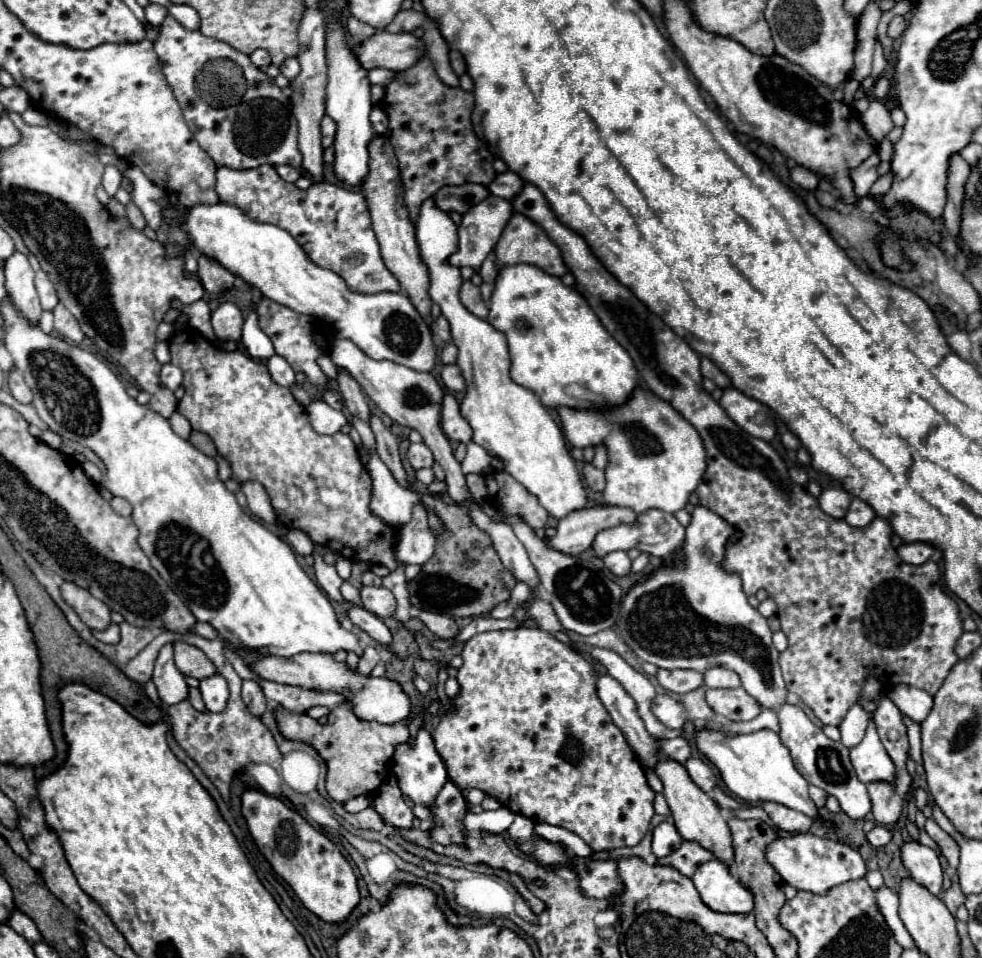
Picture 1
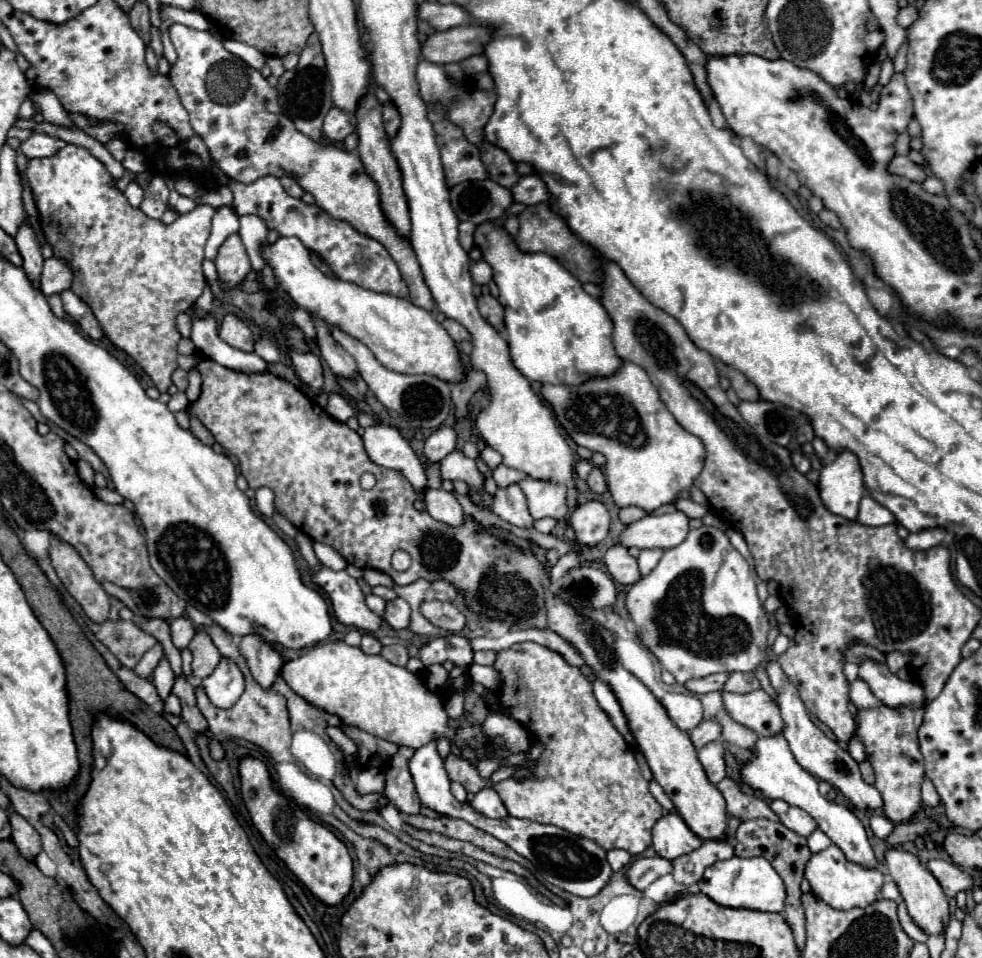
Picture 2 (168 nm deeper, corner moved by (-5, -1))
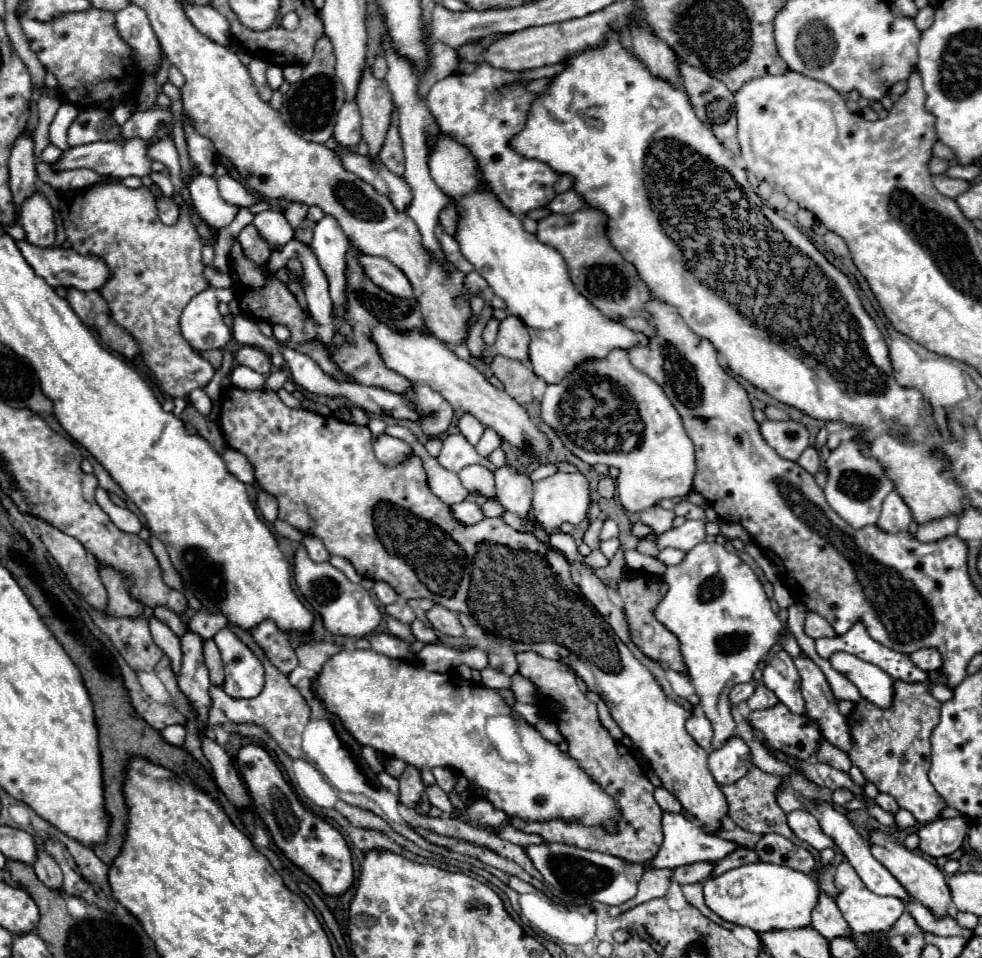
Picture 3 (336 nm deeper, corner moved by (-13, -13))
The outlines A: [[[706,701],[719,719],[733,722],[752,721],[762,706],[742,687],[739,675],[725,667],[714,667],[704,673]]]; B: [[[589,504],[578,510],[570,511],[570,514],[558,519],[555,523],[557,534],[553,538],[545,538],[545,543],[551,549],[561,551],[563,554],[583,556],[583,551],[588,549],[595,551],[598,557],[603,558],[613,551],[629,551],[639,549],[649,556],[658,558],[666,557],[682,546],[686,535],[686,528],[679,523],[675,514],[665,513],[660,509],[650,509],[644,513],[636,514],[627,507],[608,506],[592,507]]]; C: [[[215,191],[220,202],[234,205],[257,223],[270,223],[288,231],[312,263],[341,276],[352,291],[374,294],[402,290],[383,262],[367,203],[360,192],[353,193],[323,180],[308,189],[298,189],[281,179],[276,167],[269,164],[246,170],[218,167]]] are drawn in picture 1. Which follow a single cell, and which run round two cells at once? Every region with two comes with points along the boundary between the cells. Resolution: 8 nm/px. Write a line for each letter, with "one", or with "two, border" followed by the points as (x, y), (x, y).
A: two, border (741, 687), (724, 688), (707, 689)
B: two, border (637, 514), (632, 522), (608, 526), (601, 530), (592, 540), (591, 550)
C: one

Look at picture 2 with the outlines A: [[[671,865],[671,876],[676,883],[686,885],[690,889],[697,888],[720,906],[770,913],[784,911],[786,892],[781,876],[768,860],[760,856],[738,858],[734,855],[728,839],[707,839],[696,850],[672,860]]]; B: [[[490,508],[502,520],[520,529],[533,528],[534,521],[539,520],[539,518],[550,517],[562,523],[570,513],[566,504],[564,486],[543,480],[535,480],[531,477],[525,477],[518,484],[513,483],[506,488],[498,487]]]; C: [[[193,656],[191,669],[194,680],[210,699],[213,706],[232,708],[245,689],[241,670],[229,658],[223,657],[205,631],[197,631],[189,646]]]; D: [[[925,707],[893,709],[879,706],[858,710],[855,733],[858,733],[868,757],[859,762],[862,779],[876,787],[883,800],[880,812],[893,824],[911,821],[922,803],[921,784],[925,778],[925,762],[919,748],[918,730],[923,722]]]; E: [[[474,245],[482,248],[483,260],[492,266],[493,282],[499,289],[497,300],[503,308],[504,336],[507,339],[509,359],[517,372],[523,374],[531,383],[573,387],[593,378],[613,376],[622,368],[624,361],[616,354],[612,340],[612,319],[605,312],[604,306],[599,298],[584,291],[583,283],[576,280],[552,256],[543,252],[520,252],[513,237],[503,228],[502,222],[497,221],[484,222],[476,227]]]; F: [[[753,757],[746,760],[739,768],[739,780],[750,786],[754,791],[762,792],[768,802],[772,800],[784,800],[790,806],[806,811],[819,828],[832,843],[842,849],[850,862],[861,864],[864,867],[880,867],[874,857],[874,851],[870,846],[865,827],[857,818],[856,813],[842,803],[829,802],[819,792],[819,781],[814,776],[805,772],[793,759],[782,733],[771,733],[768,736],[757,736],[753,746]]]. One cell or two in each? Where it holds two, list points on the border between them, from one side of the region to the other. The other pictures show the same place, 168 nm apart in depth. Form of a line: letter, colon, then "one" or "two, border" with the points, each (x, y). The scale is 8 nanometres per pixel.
A: two, border (734, 855), (712, 863), (703, 872), (695, 885), (696, 887)
B: two, border (517, 484), (525, 497), (527, 510), (535, 520)
C: two, border (222, 656), (213, 670), (198, 682)
D: two, border (868, 755), (874, 773), (873, 785)
E: one
F: one

